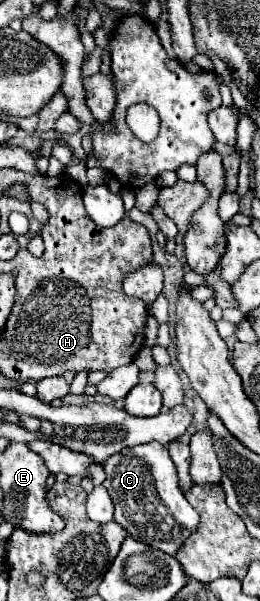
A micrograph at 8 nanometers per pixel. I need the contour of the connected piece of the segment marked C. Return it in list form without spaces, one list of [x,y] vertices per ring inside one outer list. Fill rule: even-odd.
[[[140,444],[124,448],[104,462],[104,488],[112,496],[116,514],[114,520],[136,540],[162,550],[170,556],[186,544],[194,528],[200,524],[198,512],[188,504],[182,490],[178,488],[176,468],[168,454],[168,448],[160,444]]]

